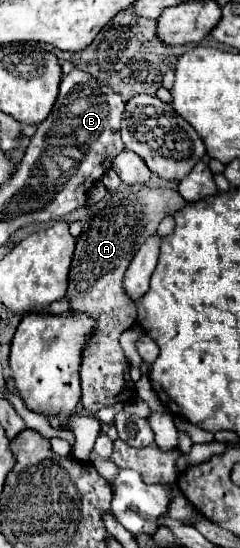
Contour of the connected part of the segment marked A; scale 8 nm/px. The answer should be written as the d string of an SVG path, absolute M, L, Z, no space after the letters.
M143 187L121 199L121 203L101 209L101 213L89 221L89 227L77 239L67 295L71 297L71 309L87 313L97 321L97 331L91 335L81 363L81 403L89 413L125 403L135 395L133 381L129 379L129 363L119 345L119 335L137 319L137 307L123 291L123 275L133 259L133 251L137 251L141 243L157 233L157 227L165 215L173 215L181 207L185 207L185 199L177 191Z

